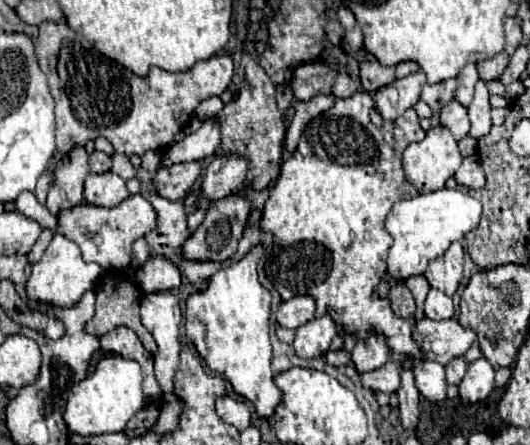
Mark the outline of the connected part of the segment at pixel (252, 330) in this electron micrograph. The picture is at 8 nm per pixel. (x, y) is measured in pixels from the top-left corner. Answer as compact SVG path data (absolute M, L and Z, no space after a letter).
M254 247L244 259L214 273L208 289L194 293L186 301L186 337L194 343L206 365L228 379L246 401L250 401L260 419L270 419L274 409L282 403L282 393L274 385L270 369L272 341L268 337L270 293L264 289L256 275L256 263L264 247Z

